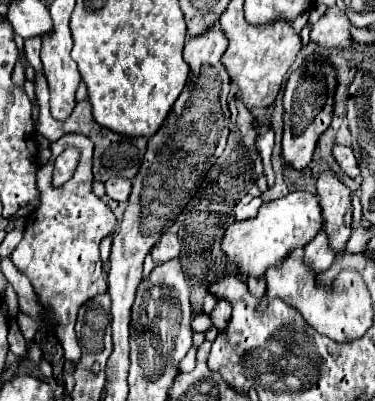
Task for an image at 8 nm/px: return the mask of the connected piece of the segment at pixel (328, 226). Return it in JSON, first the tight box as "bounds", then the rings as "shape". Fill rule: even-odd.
{"bounds":[318,172,352,254],"shape":[[[322,172],[318,182],[318,200],[324,216],[324,232],[336,254],[346,252],[346,242],[352,234],[352,204],[350,188],[342,184],[334,172]]]}

